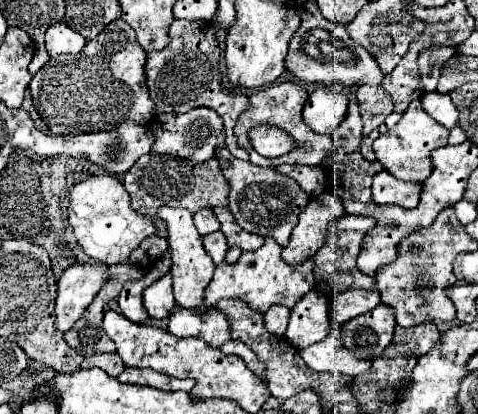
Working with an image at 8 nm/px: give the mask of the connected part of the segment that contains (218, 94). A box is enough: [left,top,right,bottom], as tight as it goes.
[145,20,248,160]

